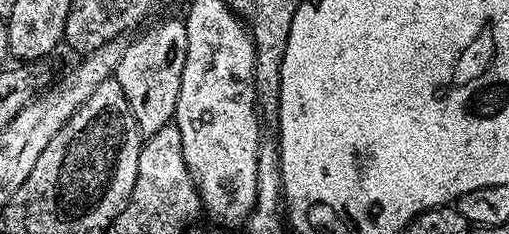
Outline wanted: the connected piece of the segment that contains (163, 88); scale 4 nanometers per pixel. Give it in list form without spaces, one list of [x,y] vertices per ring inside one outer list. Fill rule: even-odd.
[[[182,19],[163,20],[155,24],[144,36],[128,43],[121,62],[117,62],[114,79],[125,90],[133,118],[144,137],[153,135],[161,126],[175,119],[177,94],[181,94],[181,70],[185,70],[187,53],[187,25]]]

